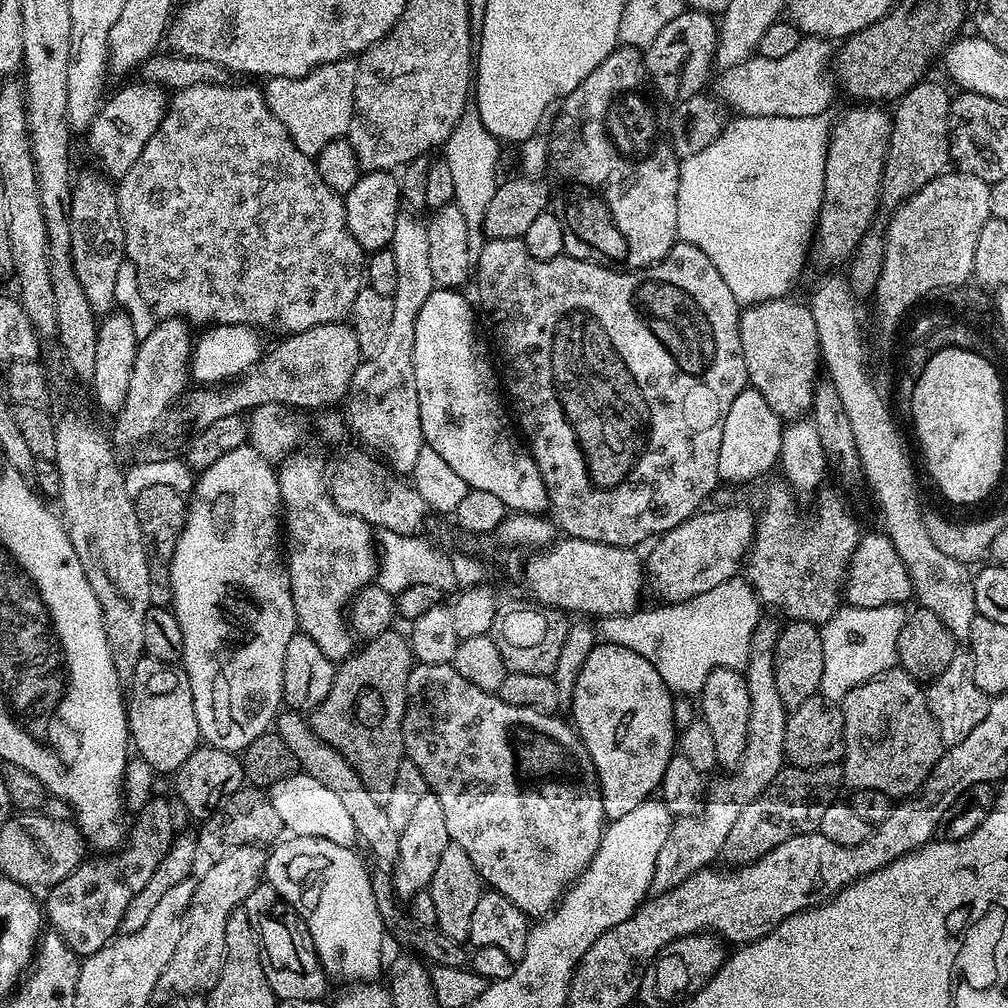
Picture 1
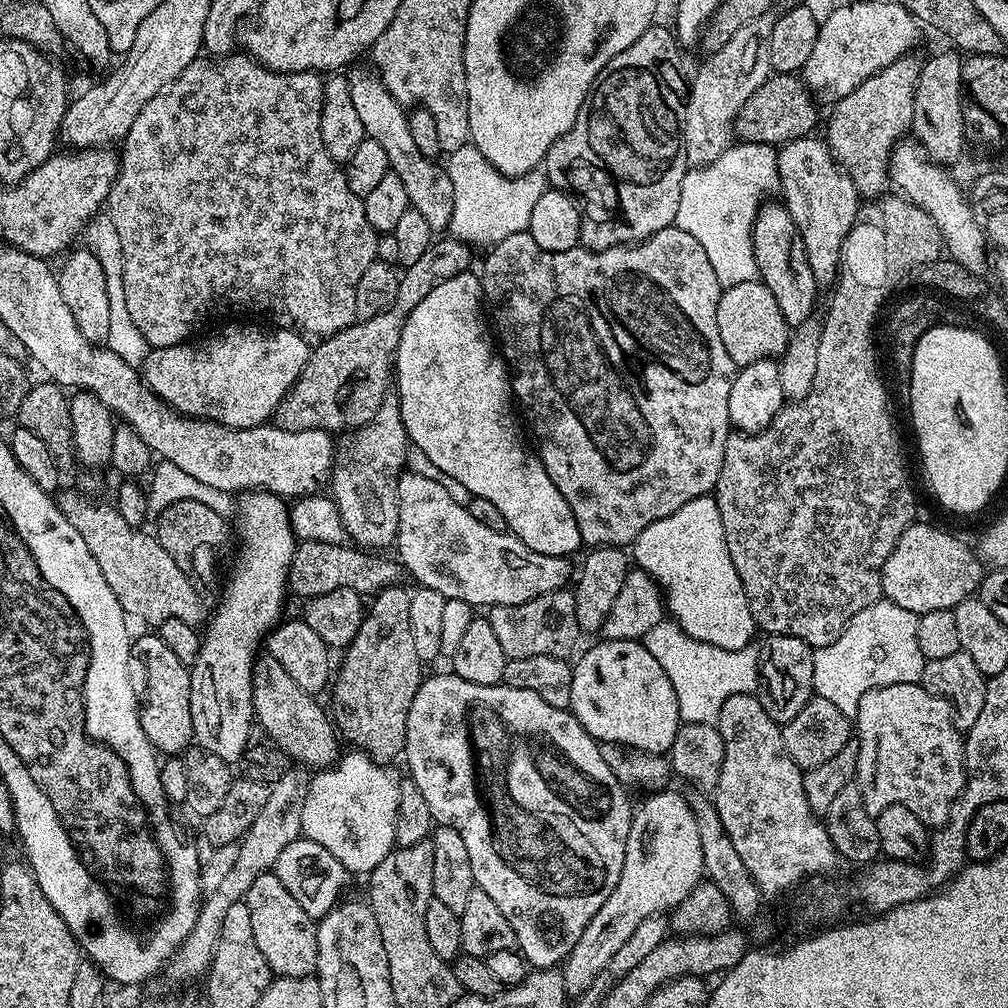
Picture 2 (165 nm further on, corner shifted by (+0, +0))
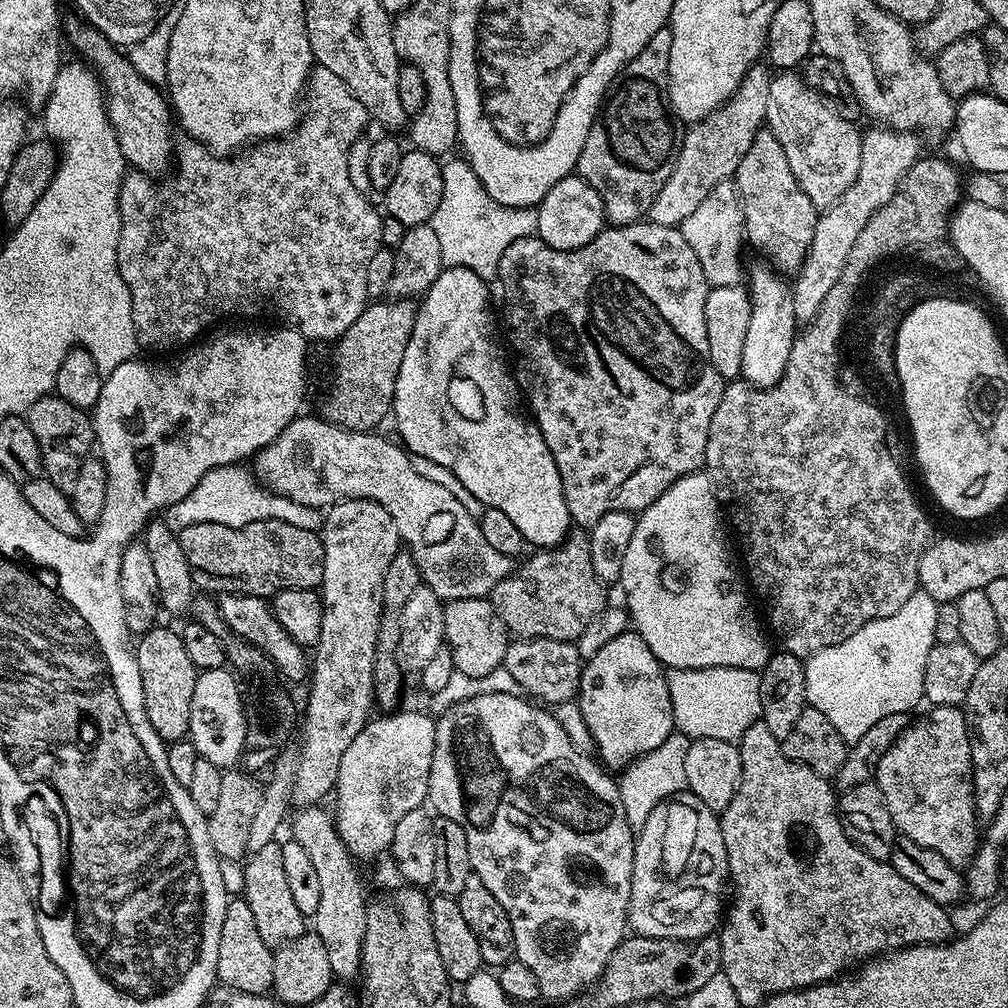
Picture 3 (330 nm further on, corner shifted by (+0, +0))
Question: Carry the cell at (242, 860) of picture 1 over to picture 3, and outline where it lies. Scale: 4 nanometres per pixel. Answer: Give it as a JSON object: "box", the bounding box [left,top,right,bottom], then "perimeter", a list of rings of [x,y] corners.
{"box":[291,500,402,809],"perimeter":[[[341,500],[339,504],[333,504],[327,509],[322,520],[322,539],[324,561],[322,582],[318,591],[324,601],[324,613],[322,634],[314,646],[314,655],[310,660],[308,701],[302,704],[302,723],[298,728],[300,757],[291,801],[297,809],[319,805],[323,801],[320,799],[335,789],[342,754],[346,754],[350,742],[358,738],[358,734],[370,719],[368,711],[374,708],[374,658],[378,646],[380,619],[384,616],[382,578],[386,578],[386,566],[390,566],[390,558],[394,558],[394,554],[402,548],[394,518],[390,518],[388,511],[373,500]]]}

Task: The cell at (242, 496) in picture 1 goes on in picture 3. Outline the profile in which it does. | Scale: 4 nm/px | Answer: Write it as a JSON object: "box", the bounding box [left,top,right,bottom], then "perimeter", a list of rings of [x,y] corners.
{"box":[187,667,244,770],"perimeter":[[[227,667],[203,669],[194,682],[194,698],[190,702],[187,739],[192,741],[199,756],[206,758],[206,762],[214,762],[214,766],[218,766],[221,770],[235,769],[244,755],[244,700],[231,674],[233,675]]]}

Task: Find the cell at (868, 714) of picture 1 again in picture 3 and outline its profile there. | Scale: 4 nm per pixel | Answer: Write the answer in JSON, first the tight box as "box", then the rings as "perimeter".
{"box":[874,706,978,869],"perimeter":[[[932,706],[927,710],[929,712],[925,716],[917,720],[915,717],[894,742],[894,746],[890,746],[890,750],[880,756],[874,782],[878,790],[882,790],[882,798],[886,798],[886,810],[890,810],[890,818],[903,839],[918,842],[918,846],[926,846],[926,850],[942,854],[946,862],[963,869],[972,861],[978,843],[978,817],[972,781],[972,739],[968,737],[968,724],[959,707]]]}

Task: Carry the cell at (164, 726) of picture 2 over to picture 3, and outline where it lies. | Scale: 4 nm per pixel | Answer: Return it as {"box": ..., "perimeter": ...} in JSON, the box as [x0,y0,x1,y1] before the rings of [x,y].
{"box":[134,626,198,742],"perimeter":[[[157,626],[145,632],[135,641],[134,651],[138,662],[138,674],[142,674],[142,694],[146,706],[146,718],[161,740],[171,742],[185,739],[190,726],[190,702],[194,698],[194,682],[198,669],[190,662],[186,646],[182,646],[179,631]]]}

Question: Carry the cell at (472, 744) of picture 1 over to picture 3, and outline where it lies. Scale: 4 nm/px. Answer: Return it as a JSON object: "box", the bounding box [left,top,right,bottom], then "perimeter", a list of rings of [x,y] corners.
{"box":[427,692,636,1000],"perimeter":[[[483,692],[474,698],[466,698],[462,702],[458,702],[454,706],[450,706],[445,712],[439,713],[435,717],[436,729],[434,730],[434,758],[430,762],[430,778],[428,779],[428,798],[427,803],[430,805],[431,811],[437,816],[445,816],[454,822],[458,822],[458,826],[462,826],[462,830],[466,830],[466,842],[470,846],[470,862],[472,863],[472,871],[475,876],[482,878],[482,882],[489,888],[490,894],[494,894],[494,898],[498,898],[498,902],[502,902],[502,910],[506,910],[506,914],[510,918],[510,930],[514,934],[514,946],[516,947],[515,959],[521,960],[526,966],[530,966],[530,970],[534,974],[534,978],[538,978],[538,986],[540,987],[541,997],[548,1000],[568,1000],[581,995],[585,990],[592,987],[599,980],[602,970],[610,954],[614,954],[616,947],[626,938],[626,929],[629,927],[628,922],[628,903],[630,902],[630,890],[632,889],[632,871],[634,870],[634,850],[636,842],[634,839],[634,829],[628,823],[626,818],[626,810],[622,806],[622,794],[620,793],[619,783],[615,779],[608,777],[609,773],[592,756],[582,754],[578,750],[574,750],[574,746],[570,742],[570,738],[566,734],[566,730],[562,730],[562,726],[557,722],[555,715],[547,707],[537,706],[531,699],[525,698],[523,695],[511,692],[510,694],[494,694],[493,692]]]}

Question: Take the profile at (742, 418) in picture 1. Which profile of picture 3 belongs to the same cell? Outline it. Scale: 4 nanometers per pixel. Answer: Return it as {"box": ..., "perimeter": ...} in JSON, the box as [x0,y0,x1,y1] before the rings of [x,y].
{"box":[740,263,798,388],"perimeter":[[[759,263],[750,268],[746,276],[748,297],[752,305],[750,328],[746,330],[746,343],[742,346],[740,376],[756,388],[769,388],[779,382],[786,370],[790,350],[798,335],[798,321],[794,314],[792,289],[787,283],[784,285],[785,277],[767,263]]]}

